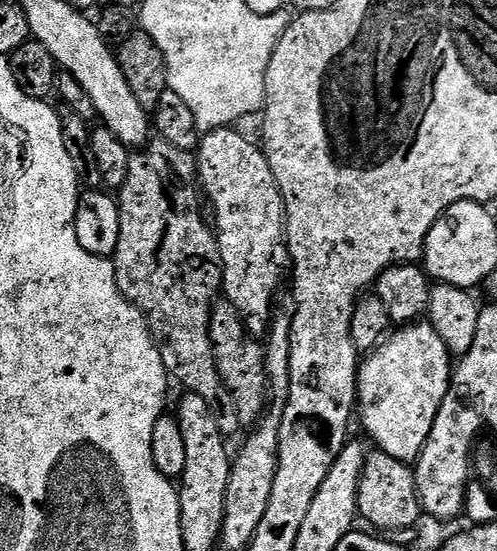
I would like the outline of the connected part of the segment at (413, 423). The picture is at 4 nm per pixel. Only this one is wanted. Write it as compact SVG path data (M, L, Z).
M421 319L389 332L365 357L368 358L365 361L363 358L356 378L358 421L364 424L365 431L376 440L375 448L379 452L405 463L415 462L434 427L434 419L452 382L453 354L449 353L436 328L427 320Z

